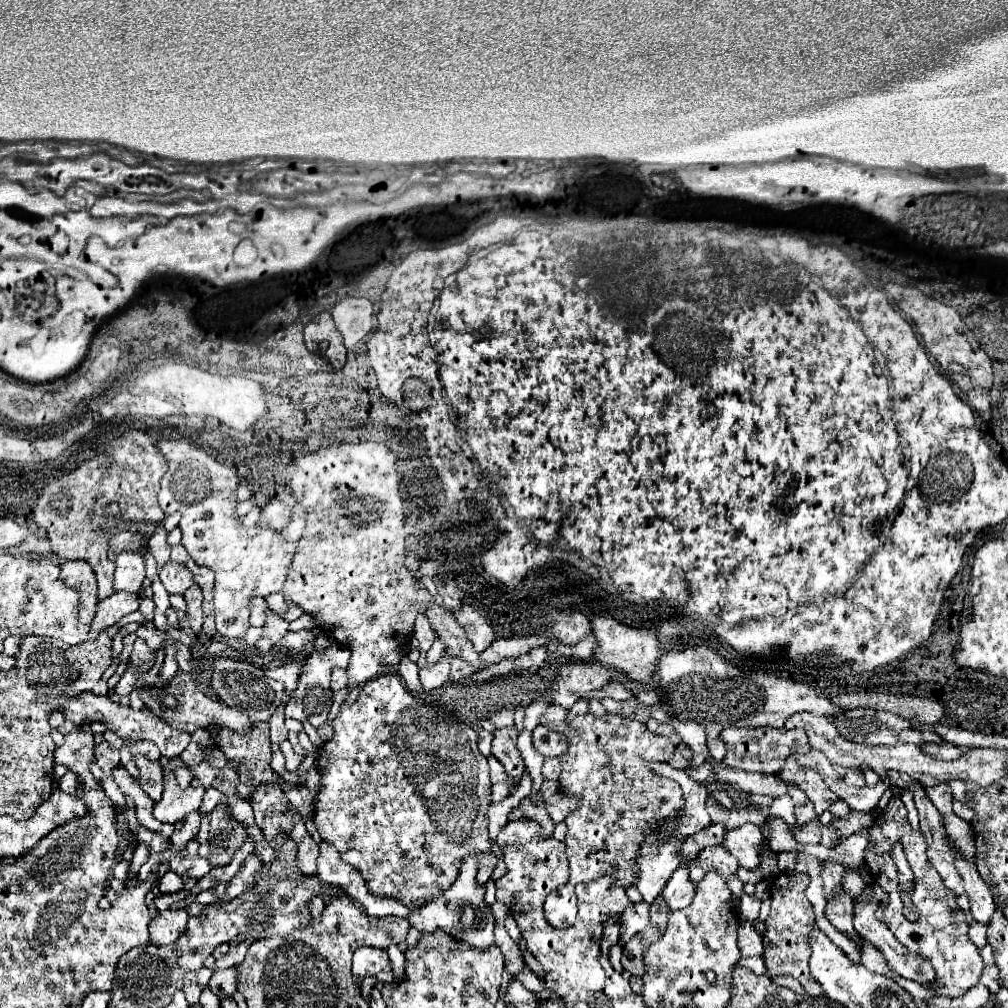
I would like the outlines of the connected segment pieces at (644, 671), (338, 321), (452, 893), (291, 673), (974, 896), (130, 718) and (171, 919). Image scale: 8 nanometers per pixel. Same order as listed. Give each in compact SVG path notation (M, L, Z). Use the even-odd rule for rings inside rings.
M593 615L591 617L593 623L593 633L597 639L597 651L595 651L595 661L603 663L609 669L621 671L623 675L627 675L629 679L647 685L653 679L653 673L657 671L659 665L659 639L653 631L649 629L639 629L639 627L629 627L621 621L615 621L611 617L605 615ZM655 647L655 651L653 651Z
M345 297L345 299L341 299L333 307L331 313L333 313L333 319L335 319L335 325L337 325L339 333L345 339L345 347L357 345L373 329L373 305L371 305L369 299L363 299L363 297Z
M467 857L463 859L461 867L459 867L459 875L455 885L441 897L437 897L435 901L427 903L425 907L421 907L419 911L413 911L409 915L409 921L415 929L423 931L423 933L431 933L435 929L443 929L447 931L453 939L459 939L471 947L477 949L485 949L493 947L493 929L495 929L495 917L491 907L485 903L485 885L477 883L477 871L479 871L479 861L475 857Z
M303 629L303 631L297 631L297 633L287 633L283 639L279 639L263 657L263 671L271 677L271 679L277 679L277 681L283 681L285 683L285 689L287 693L293 693L295 687L297 687L297 681L299 681L299 675L303 675L303 663L307 659L307 655L311 655L313 651L313 633L309 629Z
M947 839L947 847L953 851L953 857L955 857L955 869L959 871L961 879L963 879L963 887L965 887L965 893L969 895L969 905L971 905L971 913L975 917L975 921L979 923L989 923L989 917L993 915L995 911L995 903L993 903L993 897L991 897L991 891L989 887L983 883L983 879L979 877L979 871L975 867L975 863L967 861L959 847L949 839Z
M83 691L79 693L75 699L69 699L63 709L59 709L65 719L73 721L73 723L81 723L83 719L91 719L91 721L99 721L103 723L107 729L111 729L113 733L117 733L119 737L123 739L129 739L129 741L137 741L137 739L147 739L147 741L153 741L161 755L163 757L179 757L185 747L189 745L191 741L191 733L189 731L179 731L171 725L167 725L163 719L157 719L153 717L153 713L149 713L149 709L141 709L141 711L135 711L131 707L121 707L117 703L111 703L109 697L101 697L101 695L95 695L93 691Z
M173 909L159 911L159 915L149 925L151 941L155 945L175 943L175 939L179 939L179 935L185 931L187 919L189 919L189 913L185 909L183 911L173 911Z

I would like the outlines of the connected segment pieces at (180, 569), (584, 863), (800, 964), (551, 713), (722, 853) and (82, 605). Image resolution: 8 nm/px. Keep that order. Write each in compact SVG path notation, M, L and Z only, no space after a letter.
M169 561L167 565L161 567L159 579L169 593L177 593L177 595L183 595L193 585L191 571L185 565L175 563L175 561Z
M593 713L577 715L569 723L569 731L563 737L569 745L567 745L567 753L561 755L563 771L559 775L559 785L561 785L563 793L577 795L579 805L565 819L565 823L569 827L569 833L565 839L569 869L571 869L569 882L567 885L555 889L545 901L547 921L555 929L565 929L575 923L577 897L575 897L574 888L577 883L588 883L597 877L609 875L609 877L617 879L623 887L635 885L637 877L639 877L635 859L639 857L641 843L649 835L671 837L677 827L677 817L679 817L677 811L681 811L683 803L685 803L681 787L675 781L665 779L665 777L657 775L655 771L651 771L653 763L669 763L671 761L671 757L675 753L675 745L669 737L655 735L643 723L625 719L621 715L611 715L611 713L607 713L605 717L593 717Z
M797 871L781 873L773 881L773 885L771 885L771 913L769 913L769 919L765 921L767 923L767 933L763 937L763 947L765 947L763 959L765 959L767 969L773 975L791 975L803 985L803 989L809 995L823 995L823 989L813 979L813 975L809 971L809 965L807 965L809 957L811 957L809 933L811 933L811 927L815 925L813 905L805 897L807 885L809 885L809 875L797 873Z
M551 705L545 715L541 717L541 725L551 729L551 731L557 731L557 733L565 733L567 731L567 723L565 723L565 715L567 711L559 705Z
M707 847L699 853L699 857L695 861L691 861L687 865L687 869L691 871L691 881L693 883L703 879L703 875L707 871L719 871L719 875L723 875L723 881L729 881L731 877L737 875L739 863L723 847Z
M75 559L75 561L63 561L61 563L61 579L67 583L67 587L75 589L79 593L79 621L81 623L93 623L93 617L97 613L97 579L87 561Z

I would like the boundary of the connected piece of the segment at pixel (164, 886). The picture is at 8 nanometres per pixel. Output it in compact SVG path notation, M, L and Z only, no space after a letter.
M167 871L165 877L159 879L159 891L161 893L175 893L181 889L183 889L183 879L173 871Z

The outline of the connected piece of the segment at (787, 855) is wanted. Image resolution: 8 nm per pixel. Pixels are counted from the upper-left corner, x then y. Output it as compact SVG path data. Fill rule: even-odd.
M782 851L777 855L778 868L781 872L794 870L798 855L790 851Z

